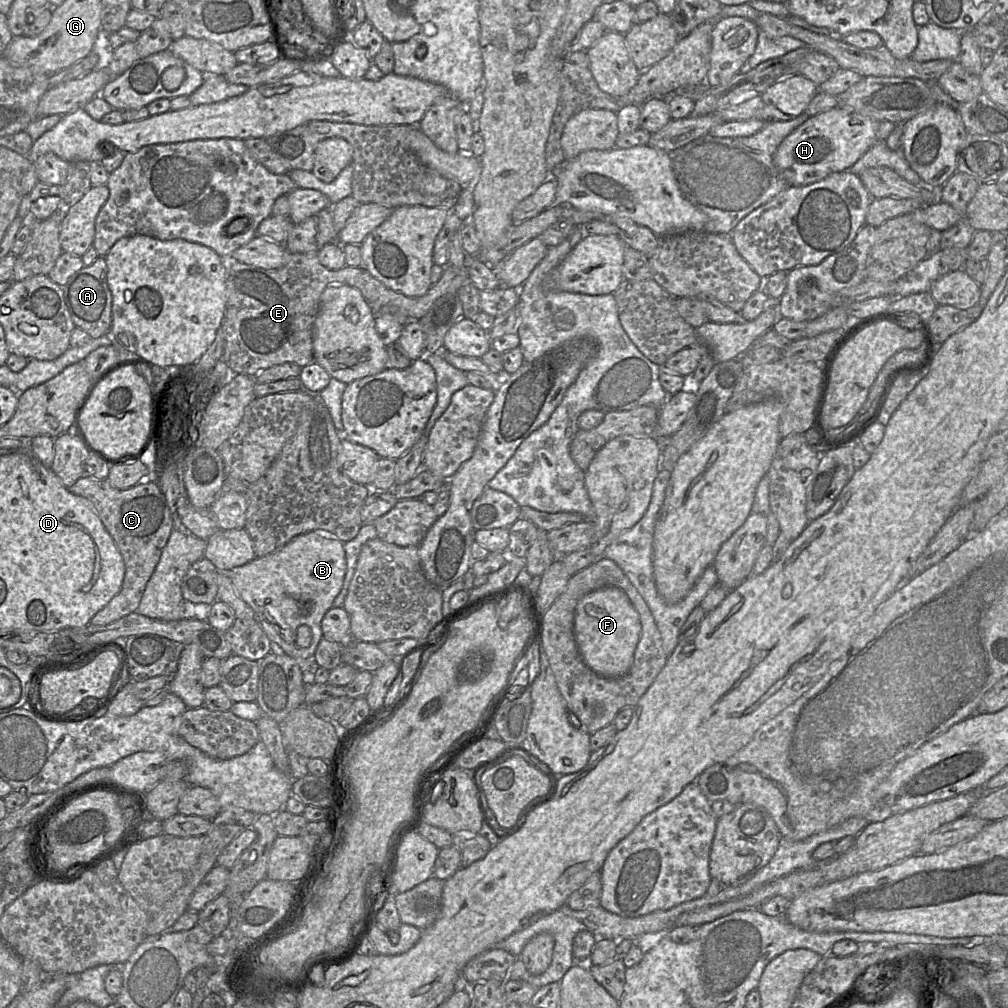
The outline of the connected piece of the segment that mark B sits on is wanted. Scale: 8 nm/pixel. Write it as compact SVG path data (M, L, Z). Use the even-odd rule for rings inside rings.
M309 532L294 537L269 555L256 557L226 573L240 598L254 610L256 620L274 647L279 647L286 655L298 661L306 662L314 660L317 646L323 638L322 619L333 607L342 589L346 568L343 542L326 533ZM281 617L285 620L283 629L275 620ZM300 625L307 625L312 631L312 642L307 648L300 648L295 643ZM285 630L291 630L291 633Z

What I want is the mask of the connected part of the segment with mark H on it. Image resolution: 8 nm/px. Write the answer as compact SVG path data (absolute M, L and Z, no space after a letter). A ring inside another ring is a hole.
M835 107L808 118L779 145L774 162L790 186L818 182L829 174L850 169L878 140L880 121L853 109Z

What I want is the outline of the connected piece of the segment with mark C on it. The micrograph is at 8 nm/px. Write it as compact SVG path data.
M153 473L151 478L126 490L112 487L107 480L90 477L78 479L68 487L68 490L92 503L93 509L116 543L125 563L125 576L120 591L90 622L94 625L107 625L138 609L146 585L173 530L173 515Z

